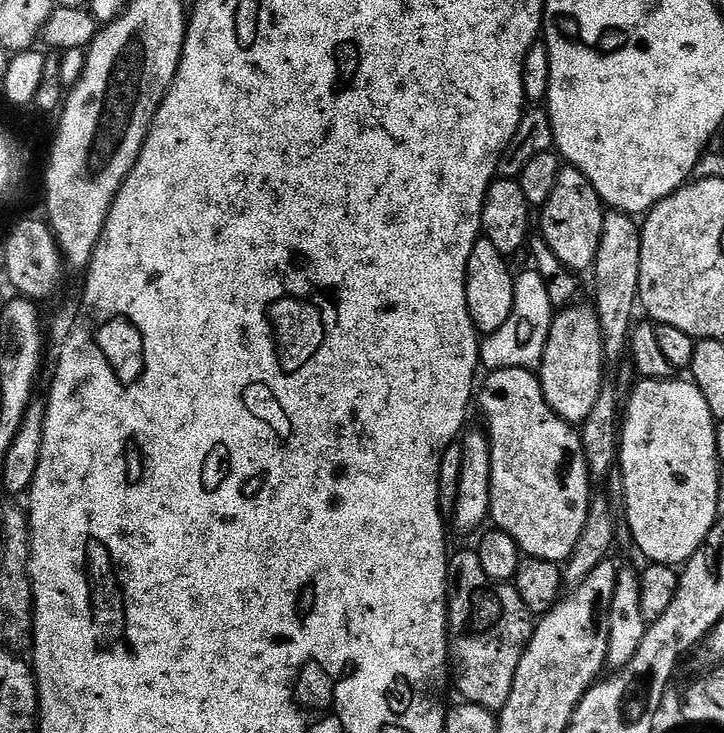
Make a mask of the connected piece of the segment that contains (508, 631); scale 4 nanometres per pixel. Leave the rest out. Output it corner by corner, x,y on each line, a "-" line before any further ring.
475,551
460,552
448,561
450,599
448,609
448,655
450,680
469,704
477,704
489,712
499,713
510,698
514,674
518,670
534,627
533,617
520,603
515,590
503,596
482,570

